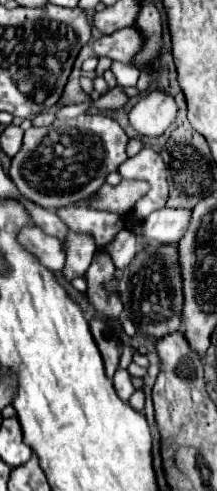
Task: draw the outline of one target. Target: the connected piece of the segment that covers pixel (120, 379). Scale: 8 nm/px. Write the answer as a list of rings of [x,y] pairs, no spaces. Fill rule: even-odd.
[[[119,369],[119,371],[115,373],[115,377],[113,377],[113,385],[115,385],[117,395],[119,395],[125,403],[127,403],[127,401],[129,401],[129,397],[135,393],[135,387],[133,387],[133,383],[131,383],[129,373],[127,373],[127,371],[123,371],[123,369]]]

